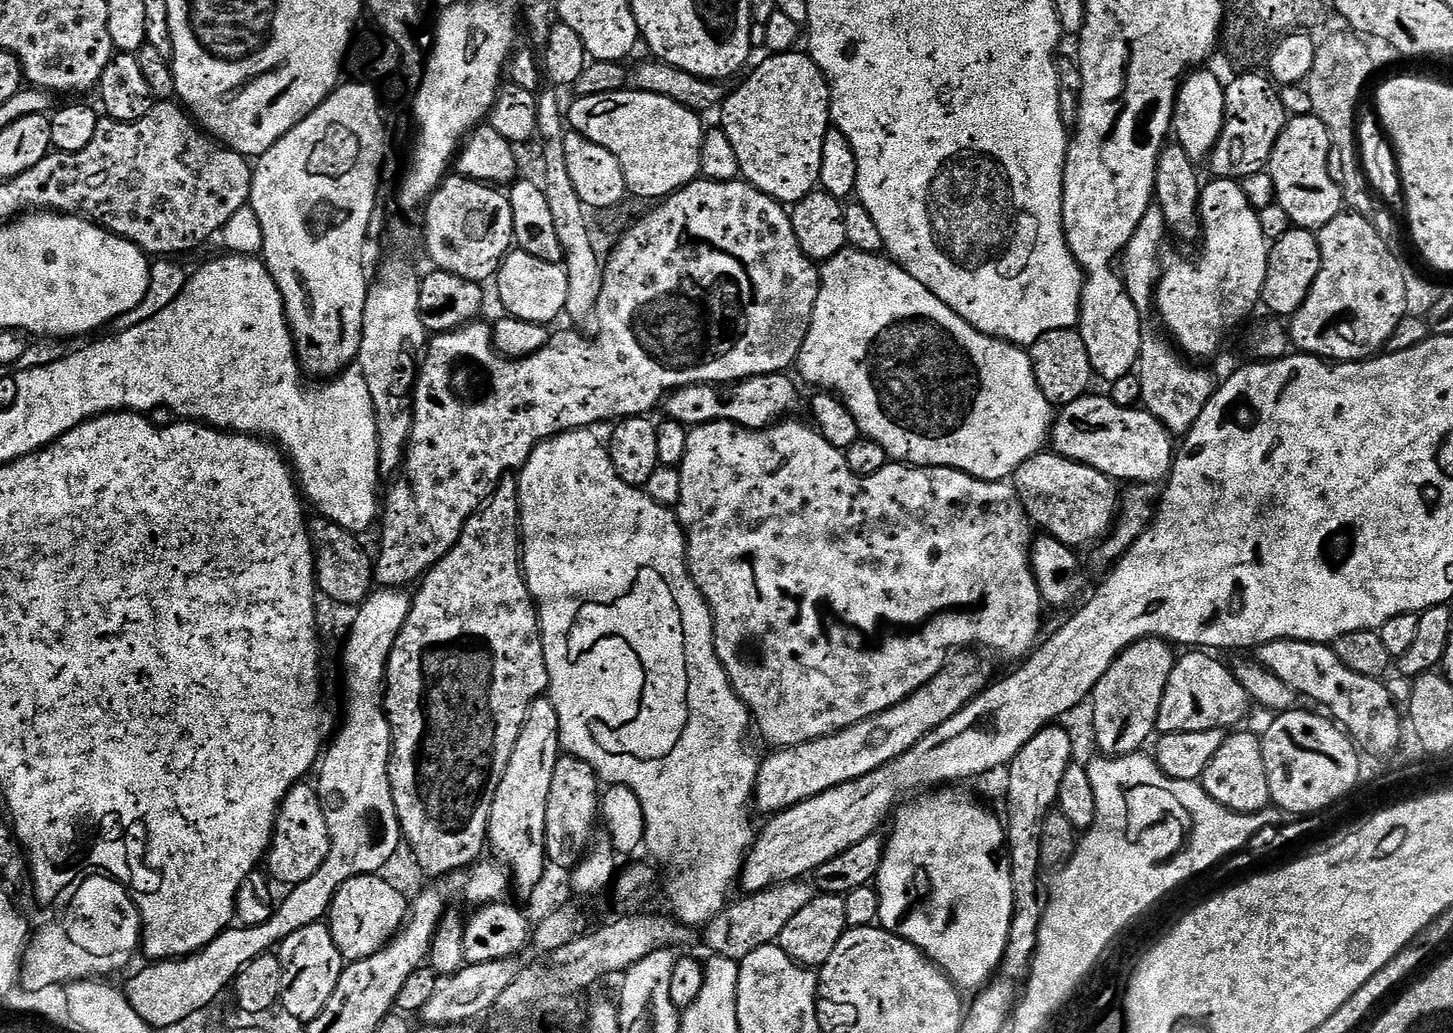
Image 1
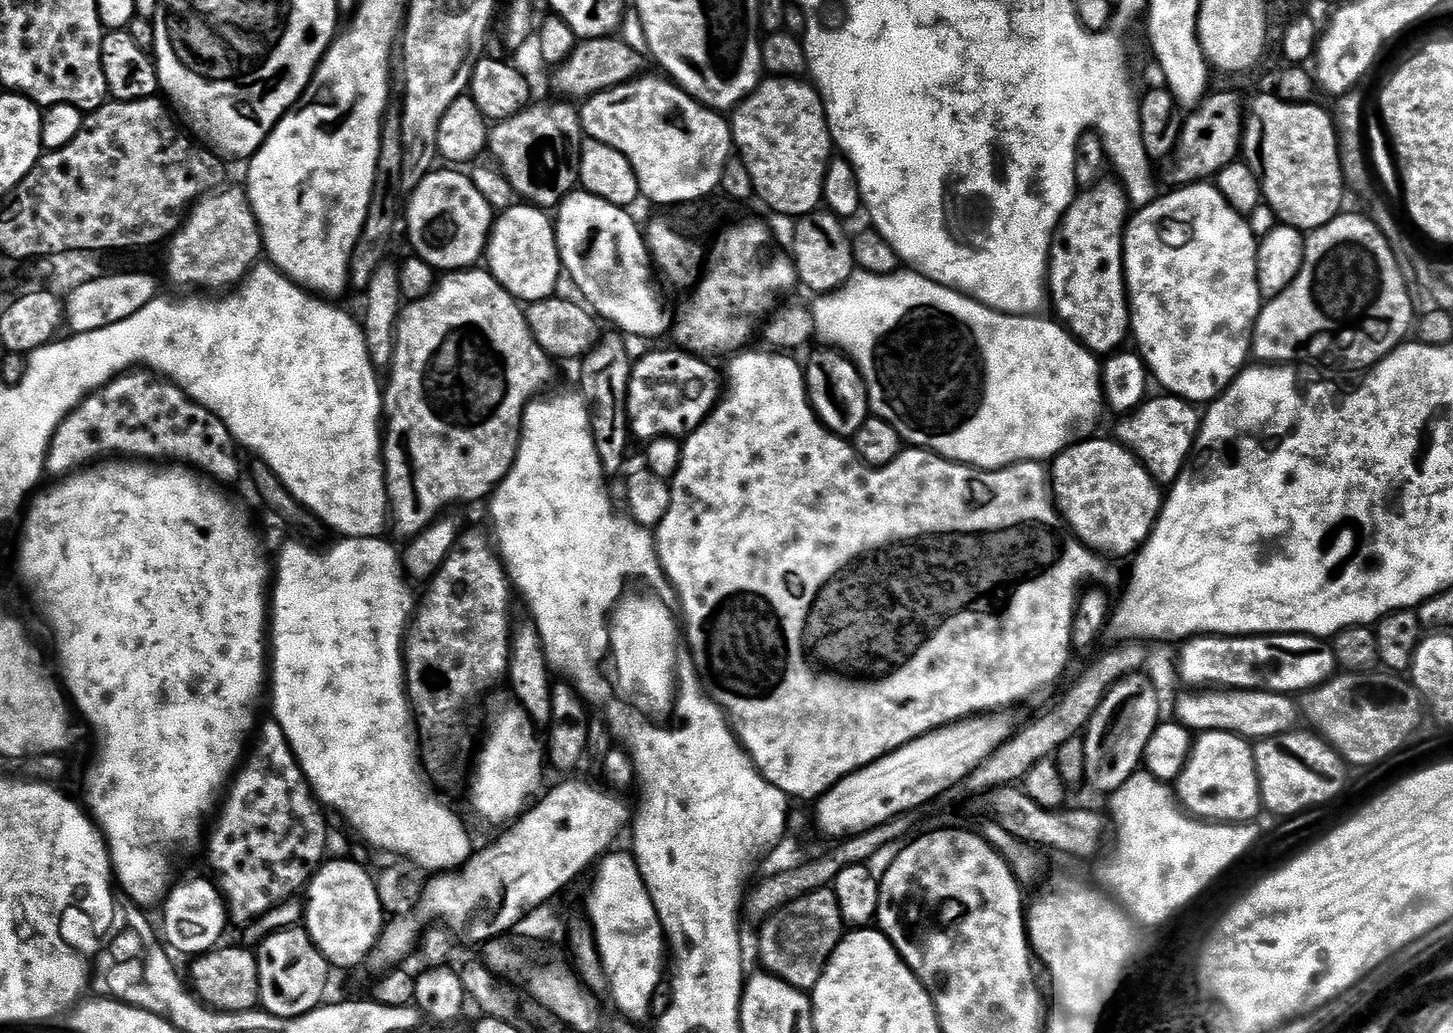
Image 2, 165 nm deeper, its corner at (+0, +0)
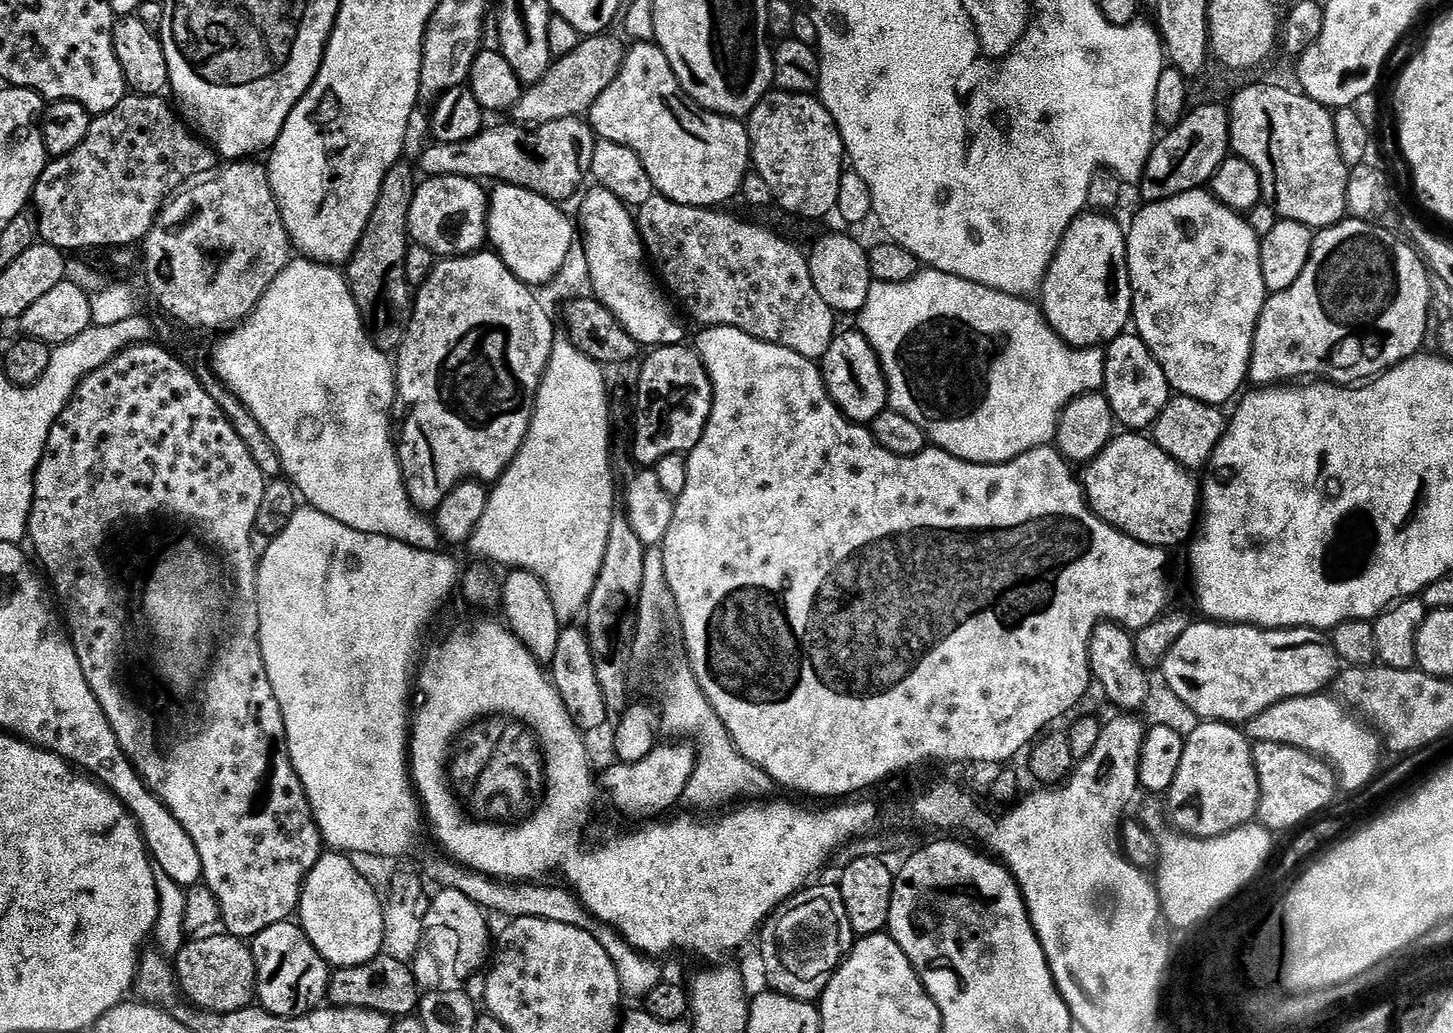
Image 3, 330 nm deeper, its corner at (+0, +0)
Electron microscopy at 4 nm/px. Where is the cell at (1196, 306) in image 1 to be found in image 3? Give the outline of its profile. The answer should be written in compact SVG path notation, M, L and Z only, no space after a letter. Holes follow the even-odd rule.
M1208 190L1183 192L1174 198L1153 200L1145 203L1143 207L1144 209L1133 218L1132 225L1127 225L1126 228L1128 281L1132 287L1132 320L1134 321L1135 335L1141 336L1146 342L1150 354L1154 354L1158 366L1162 366L1168 379L1168 387L1173 393L1189 396L1207 404L1224 406L1224 403L1248 380L1248 363L1252 357L1252 338L1256 333L1256 323L1260 317L1260 311L1264 308L1264 301L1270 295L1266 282L1262 278L1261 237L1254 234L1247 219L1241 213L1233 212L1232 209L1227 208Z

